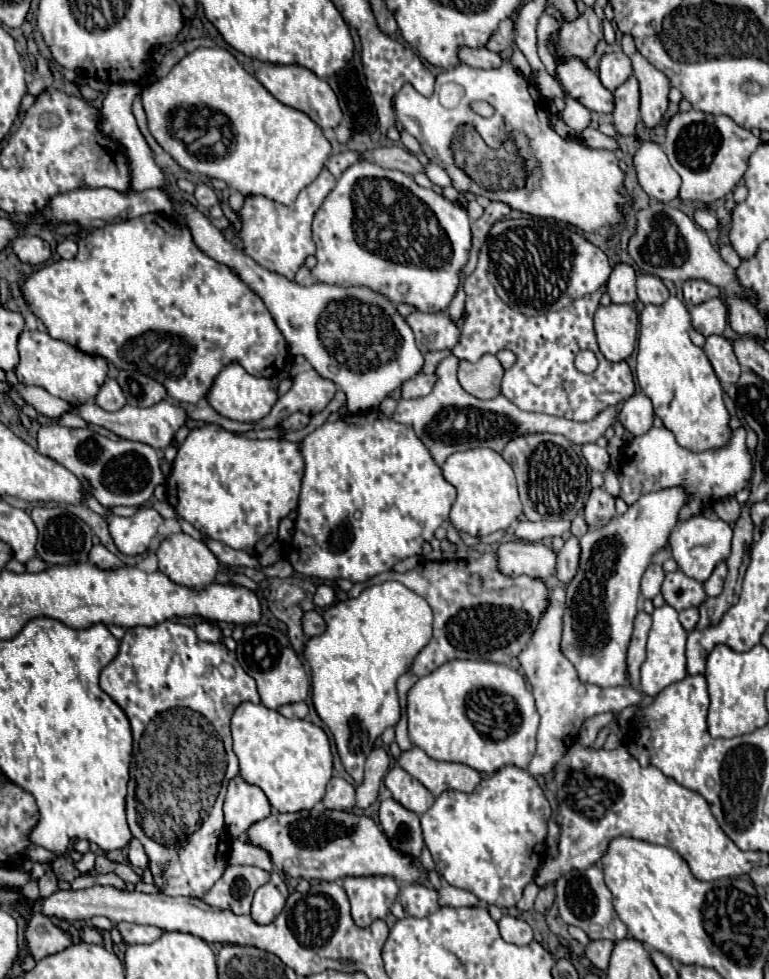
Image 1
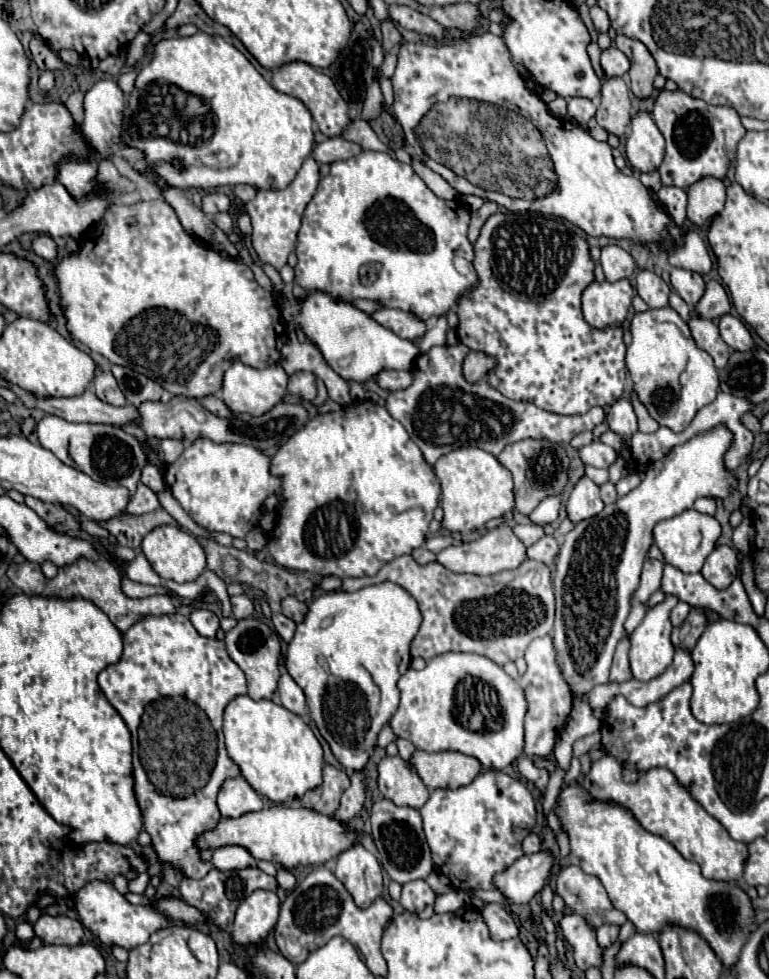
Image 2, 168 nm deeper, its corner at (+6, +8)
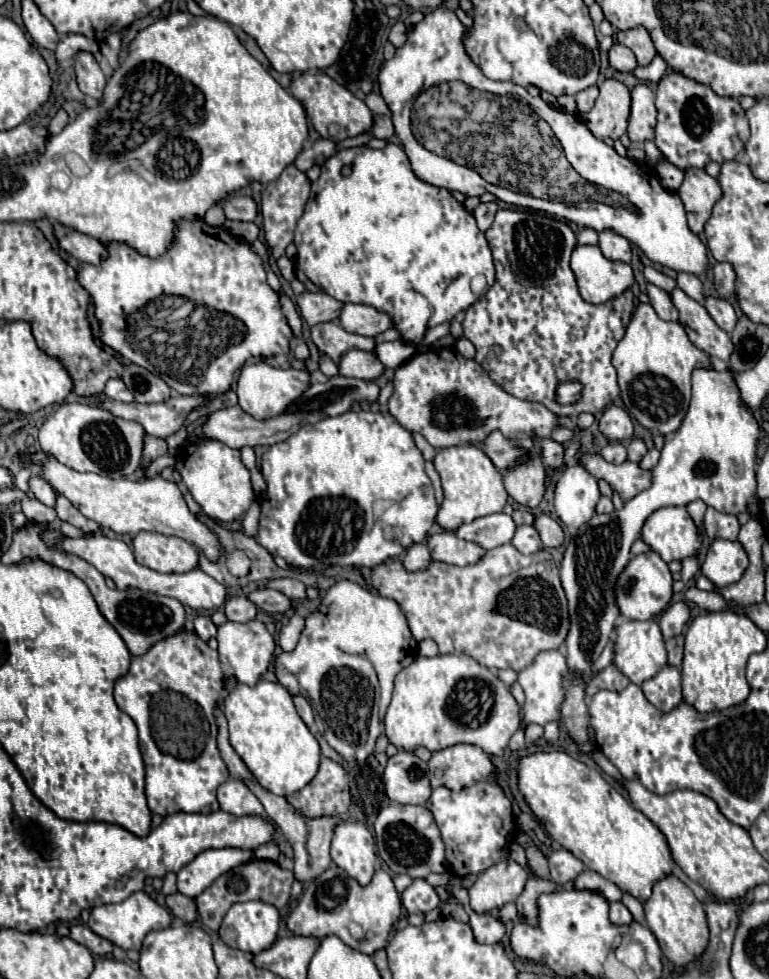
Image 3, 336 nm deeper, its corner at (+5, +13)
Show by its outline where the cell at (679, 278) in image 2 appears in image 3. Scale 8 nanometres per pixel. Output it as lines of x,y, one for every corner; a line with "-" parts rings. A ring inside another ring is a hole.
678,273
678,277
676,277
676,285
678,285
688,297
692,297
694,301
698,301
698,303
704,301
702,281
700,281
696,275
690,275
690,273

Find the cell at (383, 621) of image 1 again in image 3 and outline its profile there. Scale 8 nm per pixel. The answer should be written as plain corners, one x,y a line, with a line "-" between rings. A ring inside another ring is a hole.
340,579
326,591
326,595
320,599
318,609
306,617
306,625
310,625
310,629
304,627
296,649
290,653
282,651
274,657
274,673
290,695
302,693
310,703
314,703
312,709
316,723
320,727
320,733
324,731
322,735
328,745
336,749
342,759
354,759
362,763
374,751
372,745
376,744
377,738
384,733
383,718
394,689
394,677
400,673
400,669
416,659
418,643
414,641
408,629
406,615
400,605
396,605
396,601
374,595
350,579

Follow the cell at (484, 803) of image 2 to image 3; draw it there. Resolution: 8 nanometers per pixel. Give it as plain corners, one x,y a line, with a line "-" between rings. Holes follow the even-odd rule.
480,781
458,793
438,787
432,791
426,807
432,811
438,829
446,843
446,859
456,875
480,875
488,867
502,859
502,853
516,833
516,821
512,817
512,805
504,791
488,781

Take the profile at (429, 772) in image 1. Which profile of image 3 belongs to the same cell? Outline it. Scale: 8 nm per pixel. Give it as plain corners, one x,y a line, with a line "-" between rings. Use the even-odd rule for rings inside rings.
452,745
436,751
428,767
432,787
448,787
452,791
488,779
494,769
490,757
476,745

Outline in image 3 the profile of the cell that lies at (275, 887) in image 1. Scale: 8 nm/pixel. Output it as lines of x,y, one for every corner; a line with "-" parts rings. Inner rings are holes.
248,901
230,907
218,929
218,937
232,949
260,953
276,941
278,927
280,915
276,907
262,901

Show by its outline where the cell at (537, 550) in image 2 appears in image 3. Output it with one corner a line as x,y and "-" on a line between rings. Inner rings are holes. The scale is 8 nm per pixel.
520,525
512,537
512,545
528,555
528,553
536,553
542,549
542,543
540,543
540,537
538,537
538,531
532,527
532,525

